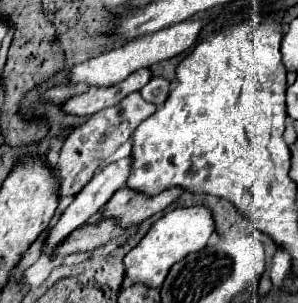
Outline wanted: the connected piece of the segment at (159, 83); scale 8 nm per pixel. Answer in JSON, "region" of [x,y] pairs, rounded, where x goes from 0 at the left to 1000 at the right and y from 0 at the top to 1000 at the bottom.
{"region":[[[510,254],[470,307],[477,307],[483,327],[497,327],[523,347],[544,347],[564,327],[564,307],[570,307],[570,267],[550,261],[550,254]]]}

